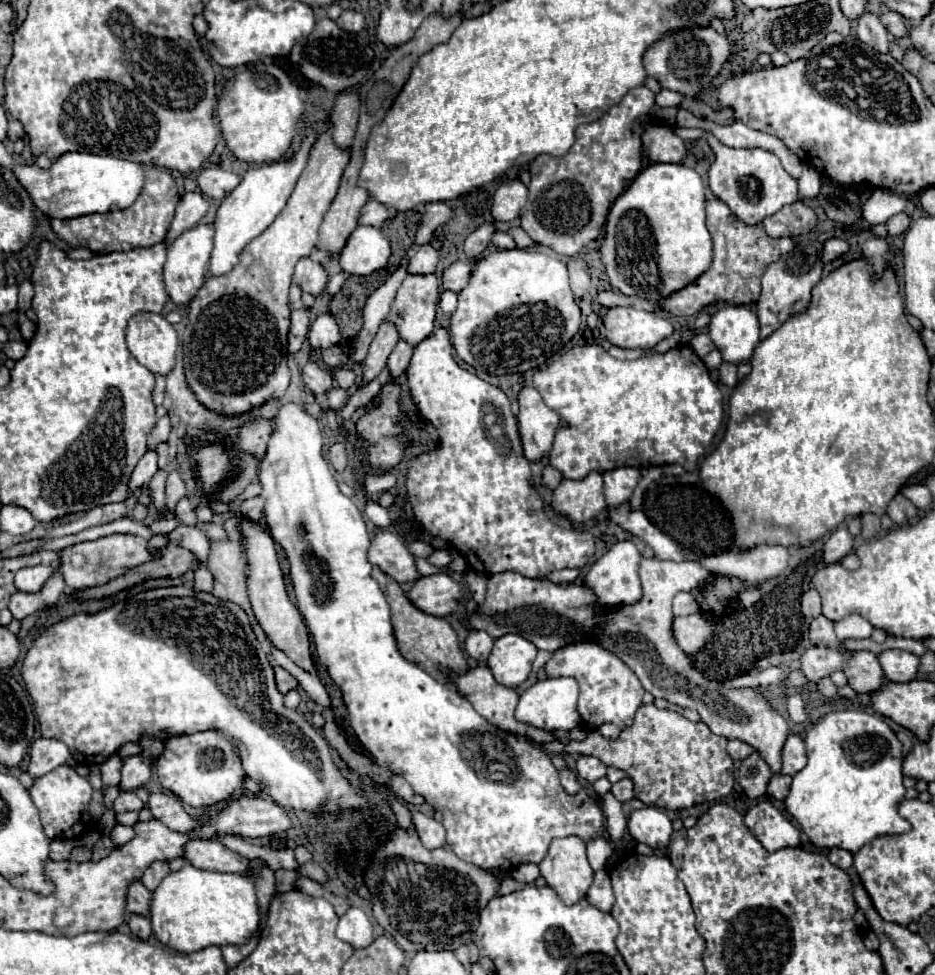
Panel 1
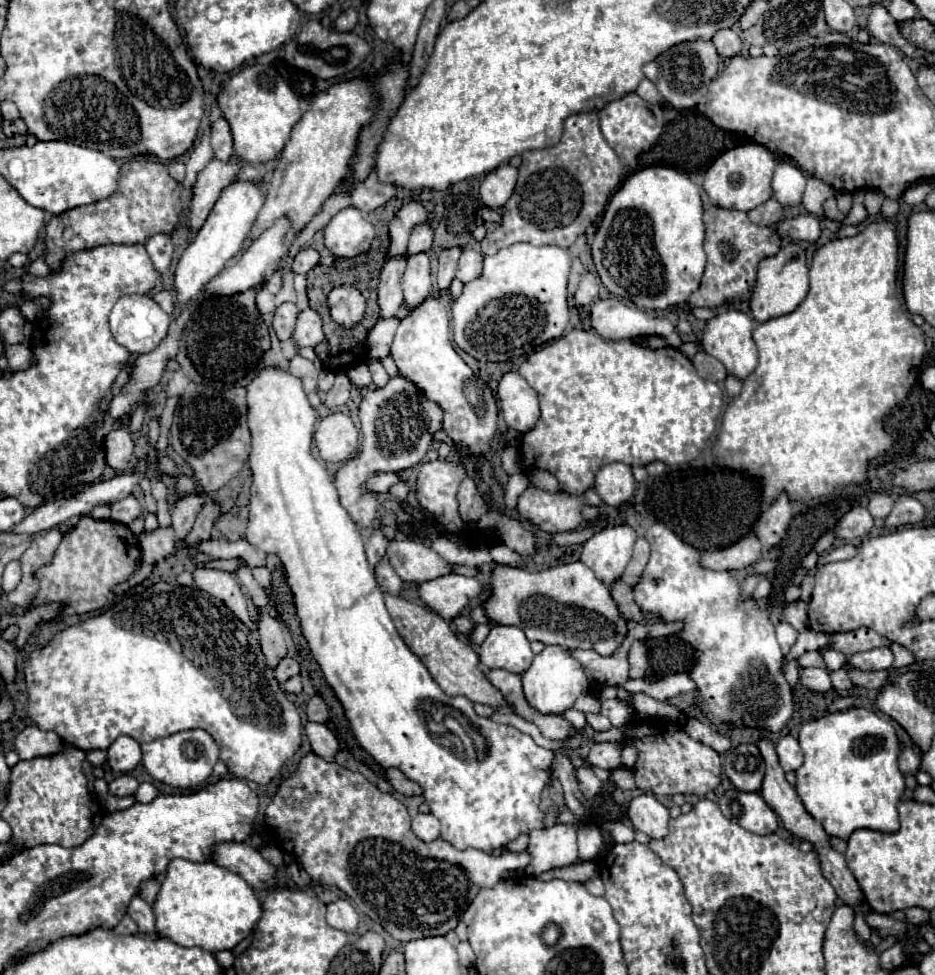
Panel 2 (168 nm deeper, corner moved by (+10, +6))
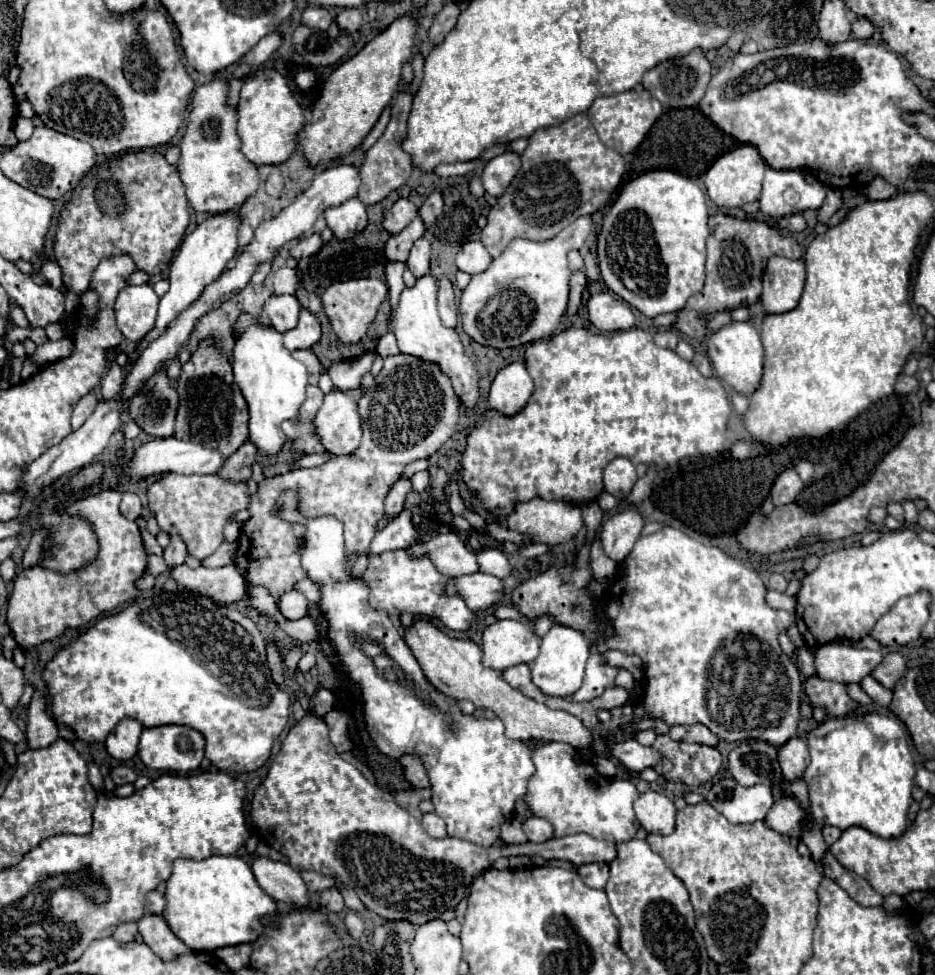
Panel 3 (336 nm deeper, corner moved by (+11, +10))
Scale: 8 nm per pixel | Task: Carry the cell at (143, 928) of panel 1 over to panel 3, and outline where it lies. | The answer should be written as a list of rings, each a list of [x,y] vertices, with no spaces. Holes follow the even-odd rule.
[[[125,922],[125,924],[119,924],[113,932],[113,938],[117,942],[131,942],[137,938],[137,924],[133,922]]]

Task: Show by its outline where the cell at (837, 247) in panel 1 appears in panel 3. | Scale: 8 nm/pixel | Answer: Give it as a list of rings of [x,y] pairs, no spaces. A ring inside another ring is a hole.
[[[791,214],[791,216],[781,218],[779,226],[785,228],[787,232],[801,232],[801,230],[807,228],[807,222],[805,222],[805,218],[801,214]]]

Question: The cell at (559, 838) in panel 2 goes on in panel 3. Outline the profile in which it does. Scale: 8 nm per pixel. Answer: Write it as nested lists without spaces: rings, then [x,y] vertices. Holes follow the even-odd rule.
[[[531,816],[523,822],[523,832],[527,834],[529,840],[535,840],[535,842],[545,842],[553,838],[551,824],[547,824],[547,820],[537,818],[537,816]]]

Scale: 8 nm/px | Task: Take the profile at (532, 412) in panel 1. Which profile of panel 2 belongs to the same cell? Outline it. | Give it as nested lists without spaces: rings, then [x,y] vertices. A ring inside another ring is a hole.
[[[518,372],[504,374],[498,384],[498,400],[502,416],[510,428],[526,434],[536,426],[540,418],[538,396]]]

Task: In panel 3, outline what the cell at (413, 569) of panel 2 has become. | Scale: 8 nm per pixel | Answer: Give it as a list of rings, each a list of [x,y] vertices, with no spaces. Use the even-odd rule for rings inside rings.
[[[455,532],[439,534],[429,542],[415,542],[409,546],[409,550],[415,556],[427,552],[427,556],[431,556],[431,562],[439,568],[439,572],[447,576],[463,576],[479,570],[477,554],[471,548],[467,548]]]

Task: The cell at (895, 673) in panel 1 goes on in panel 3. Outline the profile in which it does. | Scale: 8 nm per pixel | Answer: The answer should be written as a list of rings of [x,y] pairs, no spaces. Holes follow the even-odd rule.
[[[825,644],[815,650],[815,676],[835,682],[861,682],[883,660],[881,652],[845,644]]]

